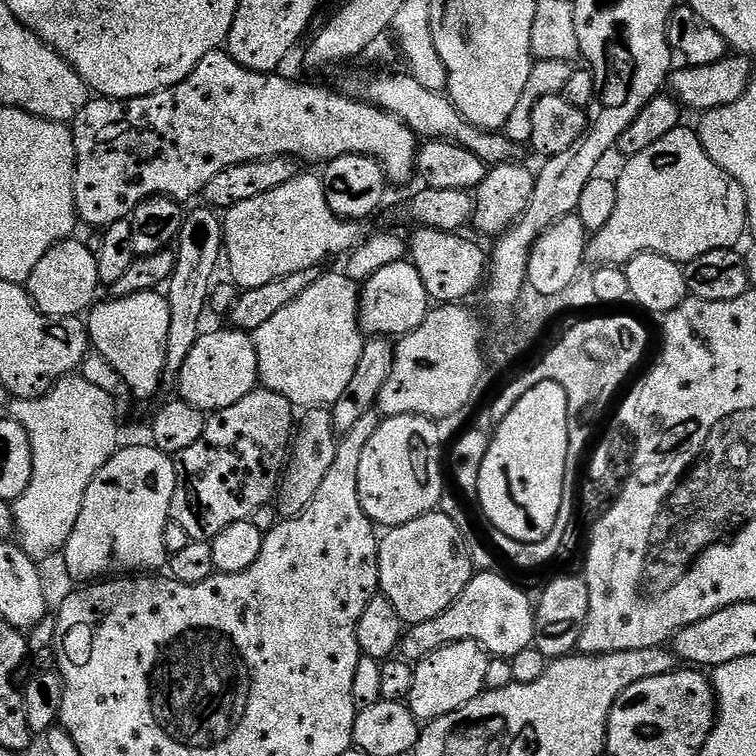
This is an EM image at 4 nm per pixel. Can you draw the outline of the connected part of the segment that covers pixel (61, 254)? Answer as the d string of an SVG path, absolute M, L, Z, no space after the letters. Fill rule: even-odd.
M69 238L55 244L46 254L46 258L42 258L38 266L34 266L34 274L30 274L26 281L26 291L31 296L32 303L45 316L59 318L87 313L97 299L96 291L101 291L96 253L76 239Z

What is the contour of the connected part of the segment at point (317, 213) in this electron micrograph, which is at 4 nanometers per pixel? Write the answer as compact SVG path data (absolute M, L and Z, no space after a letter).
M319 175L295 176L286 186L278 186L278 190L269 190L267 194L258 194L258 198L249 198L246 202L238 202L238 206L227 209L223 213L224 252L226 253L226 268L232 271L231 279L241 289L266 286L283 276L296 274L298 271L320 268L323 260L331 256L347 257L349 253L360 247L361 225L356 222L342 220L330 210L326 203L324 182Z

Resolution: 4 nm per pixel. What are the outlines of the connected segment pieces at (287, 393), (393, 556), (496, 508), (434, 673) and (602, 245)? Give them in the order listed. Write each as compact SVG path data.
M322 274L309 289L259 326L255 330L254 339L260 384L274 394L282 394L282 398L300 410L336 404L346 391L350 378L354 378L354 369L358 367L358 358L362 358L364 349L366 336L360 331L360 291L357 281L351 280L347 274Z
M439 510L387 529L379 546L380 592L398 610L398 618L406 626L438 618L466 590L474 575L472 557L458 526Z
M557 380L542 381L498 421L486 458L482 458L476 500L493 529L522 545L540 546L558 519L566 475L569 415L566 389Z
M472 640L454 642L434 650L434 654L415 665L414 687L410 689L406 701L408 709L417 720L431 722L466 706L485 691L488 660L490 661L489 653L485 652L481 644L475 644Z
M679 126L672 133L666 134L664 138L659 139L658 142L647 147L646 150L643 150L637 156L627 157L626 164L628 165L621 170L620 176L617 175L615 177L618 202L614 206L614 215L610 217L610 222L606 222L606 226L602 226L602 230L595 232L591 239L589 239L587 255L589 261L597 260L595 263L600 266L626 266L638 254L653 252L654 254L662 254L666 258L675 260L677 264L683 266L710 250L722 250L723 248L735 249L737 247L736 243L743 238L744 232L746 233L746 229L748 228L748 203L746 202L746 194L742 190L742 186L738 186L738 182L734 178L730 178L730 174L723 172L706 154L699 135L693 129L691 132L686 126Z

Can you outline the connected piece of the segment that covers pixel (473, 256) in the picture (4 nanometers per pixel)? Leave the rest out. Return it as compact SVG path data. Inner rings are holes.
M417 227L412 240L407 241L406 252L410 263L422 274L422 283L426 286L429 301L437 305L454 304L467 301L471 292L481 291L486 280L489 253L484 252L464 234L440 232L438 229Z

